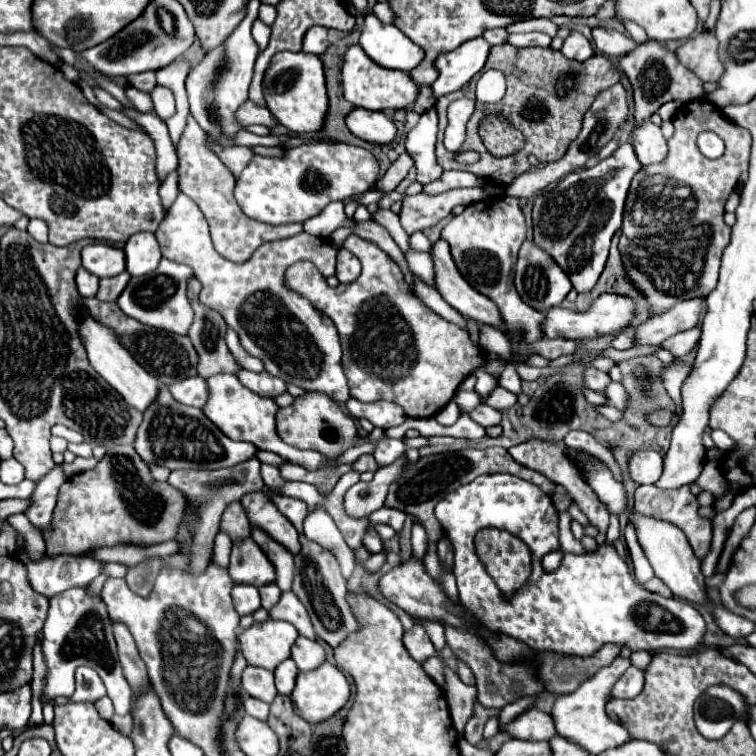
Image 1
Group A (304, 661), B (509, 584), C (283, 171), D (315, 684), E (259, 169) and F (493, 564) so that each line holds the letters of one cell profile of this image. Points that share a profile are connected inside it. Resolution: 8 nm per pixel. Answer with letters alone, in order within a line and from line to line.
A
B F
C E
D

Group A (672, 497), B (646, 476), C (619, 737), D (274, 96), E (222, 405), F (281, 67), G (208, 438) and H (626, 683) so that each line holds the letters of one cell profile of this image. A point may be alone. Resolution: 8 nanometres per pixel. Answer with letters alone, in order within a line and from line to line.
A
B
C
D F
E
G
H

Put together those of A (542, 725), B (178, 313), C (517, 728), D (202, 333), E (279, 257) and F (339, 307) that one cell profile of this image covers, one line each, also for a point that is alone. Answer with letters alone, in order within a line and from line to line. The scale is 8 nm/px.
A C
B
D
E
F

